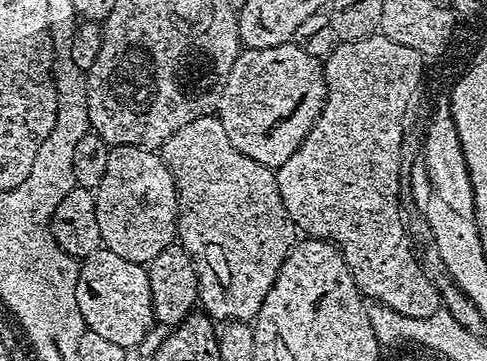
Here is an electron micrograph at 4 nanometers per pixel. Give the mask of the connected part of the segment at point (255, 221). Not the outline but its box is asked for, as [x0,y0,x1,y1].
[161,115,296,278]

